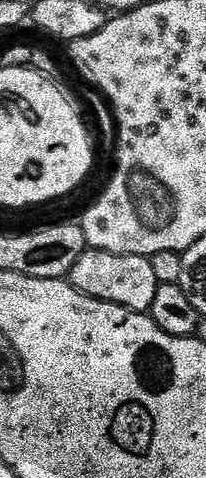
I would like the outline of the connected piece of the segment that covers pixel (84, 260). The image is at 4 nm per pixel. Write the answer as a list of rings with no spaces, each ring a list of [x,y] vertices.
[[[90,248],[84,250],[77,264],[73,264],[69,281],[85,296],[93,296],[97,300],[105,300],[140,312],[150,311],[153,296],[157,296],[157,288],[160,286],[148,255],[118,254]]]

